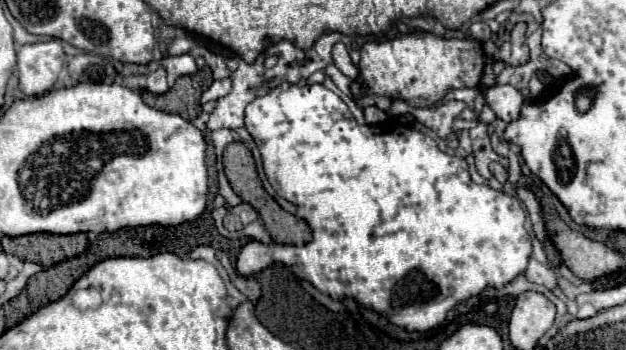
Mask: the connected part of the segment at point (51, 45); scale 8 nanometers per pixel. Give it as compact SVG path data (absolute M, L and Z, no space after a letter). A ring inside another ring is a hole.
M50 40L50 42L40 42L40 44L26 44L18 48L18 80L20 80L20 90L26 96L40 96L48 90L52 90L54 82L60 76L60 68L64 68L64 48L60 40Z

